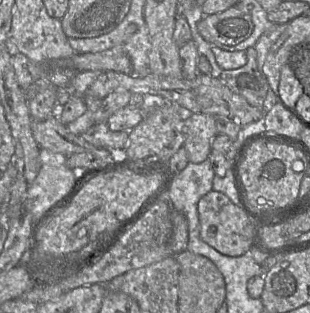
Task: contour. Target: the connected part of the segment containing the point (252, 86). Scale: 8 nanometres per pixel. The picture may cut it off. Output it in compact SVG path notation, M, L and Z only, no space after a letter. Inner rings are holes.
M254 47L248 48L245 53L247 63L238 69L223 70L220 79L230 90L245 98L250 105L265 109L265 100L270 90L269 83L258 68Z

